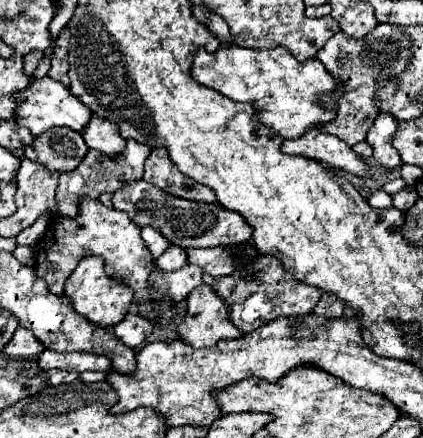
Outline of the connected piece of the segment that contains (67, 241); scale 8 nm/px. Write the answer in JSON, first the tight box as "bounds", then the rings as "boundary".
{"bounds":[34,198,176,328],"boundary":[[[84,198],[84,202],[80,204],[78,218],[72,218],[72,220],[58,218],[52,224],[52,228],[48,230],[48,234],[34,246],[34,250],[36,250],[36,274],[40,274],[40,278],[46,280],[48,290],[52,294],[58,294],[58,296],[64,294],[64,282],[74,272],[76,264],[84,256],[94,254],[94,256],[102,256],[106,260],[108,276],[112,276],[116,280],[124,280],[134,290],[134,296],[138,302],[136,312],[142,318],[152,322],[156,328],[164,328],[176,316],[176,302],[166,294],[158,294],[148,284],[148,278],[154,272],[156,264],[140,236],[140,226],[136,226],[128,218],[128,214],[114,210],[114,208],[106,208],[100,200]]]}

